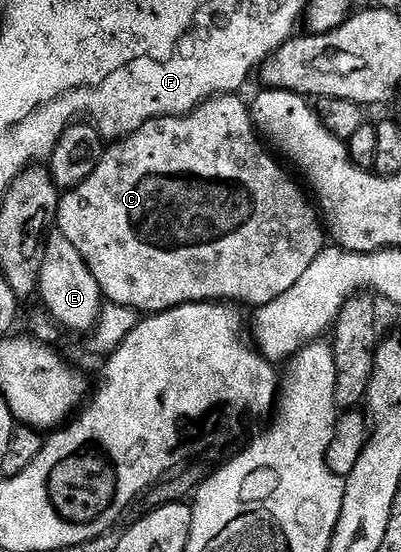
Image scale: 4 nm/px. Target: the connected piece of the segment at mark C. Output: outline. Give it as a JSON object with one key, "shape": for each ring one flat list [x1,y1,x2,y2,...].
{"shape":[[236,93,220,94,209,98,189,114,167,115,165,118,147,120,137,131,114,141,99,160,95,172,91,172,91,176,87,176,83,184,62,193,61,203,57,209,56,229,63,236,67,236,67,240,71,240,75,248,79,248,79,256,83,256,91,276,95,276,102,295,114,306,127,306,138,312,159,314,162,310,186,306,188,302,222,304,246,302,247,305,253,306,252,308,271,304,271,300,283,296,283,292,287,292,287,288,296,284,303,277,303,272,311,268,315,256,319,256,319,252,327,245,327,230,319,217,318,207,311,201,310,195,306,191,306,195,301,191,302,183,300,181,297,183,265,151,264,145,266,146,266,143,253,123,252,109]]}

